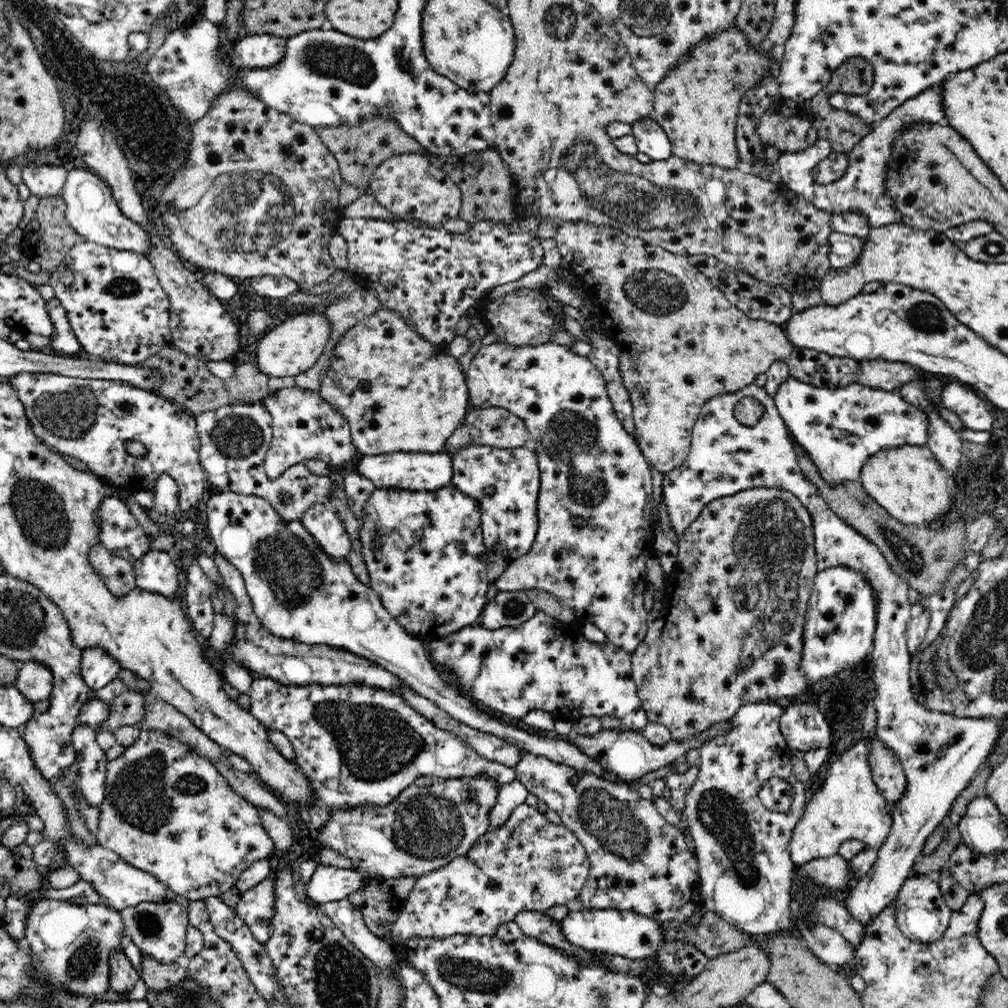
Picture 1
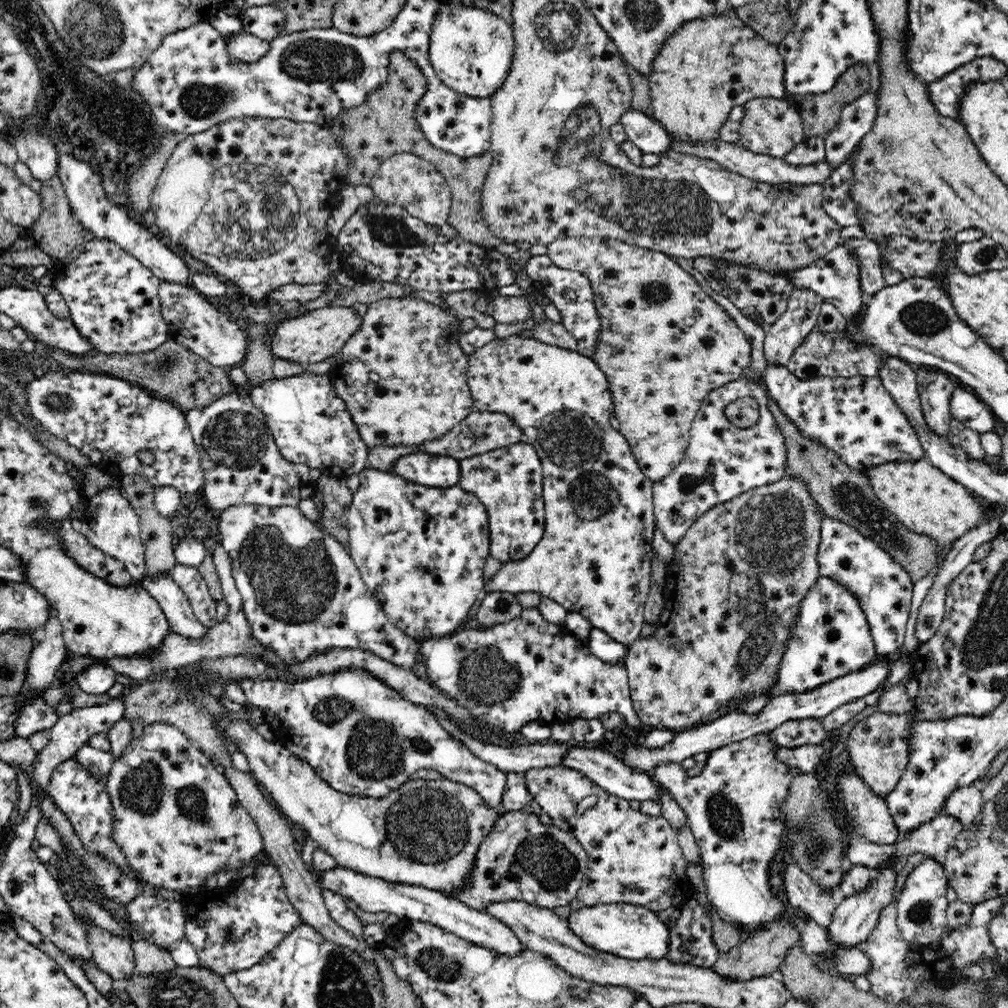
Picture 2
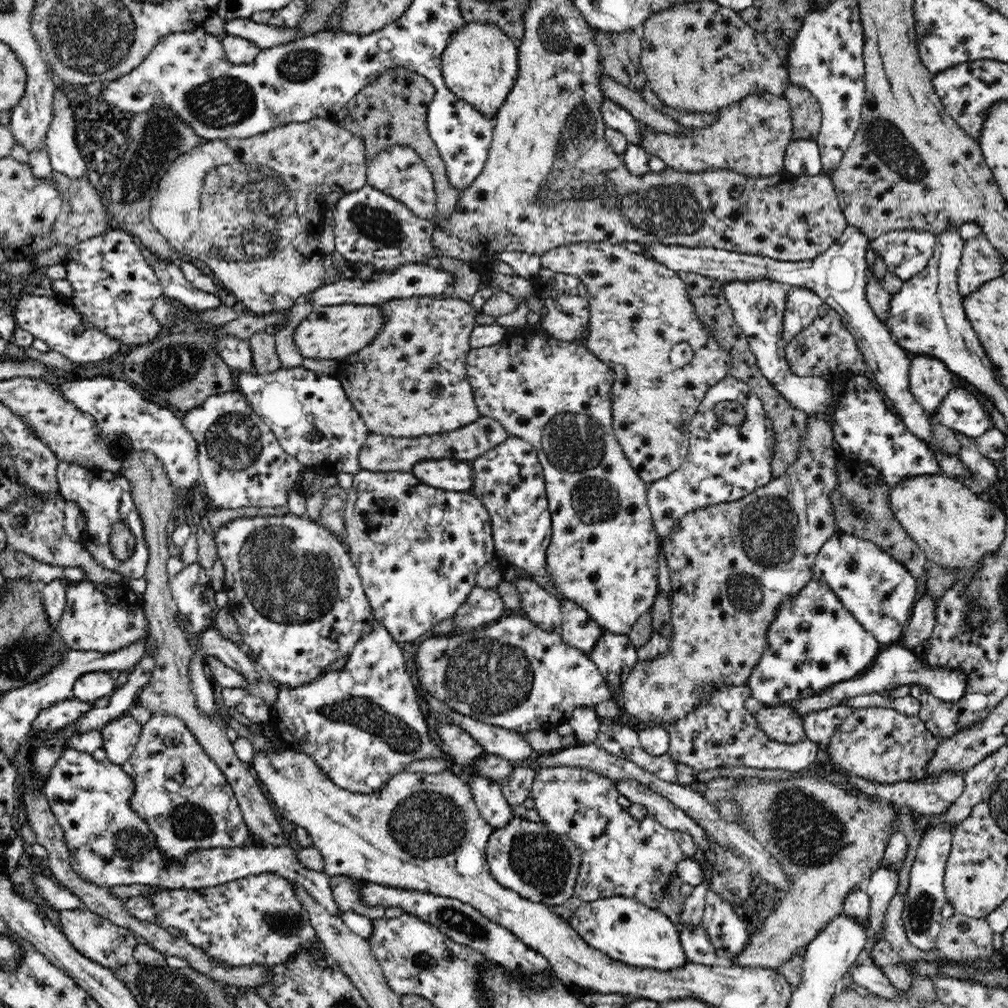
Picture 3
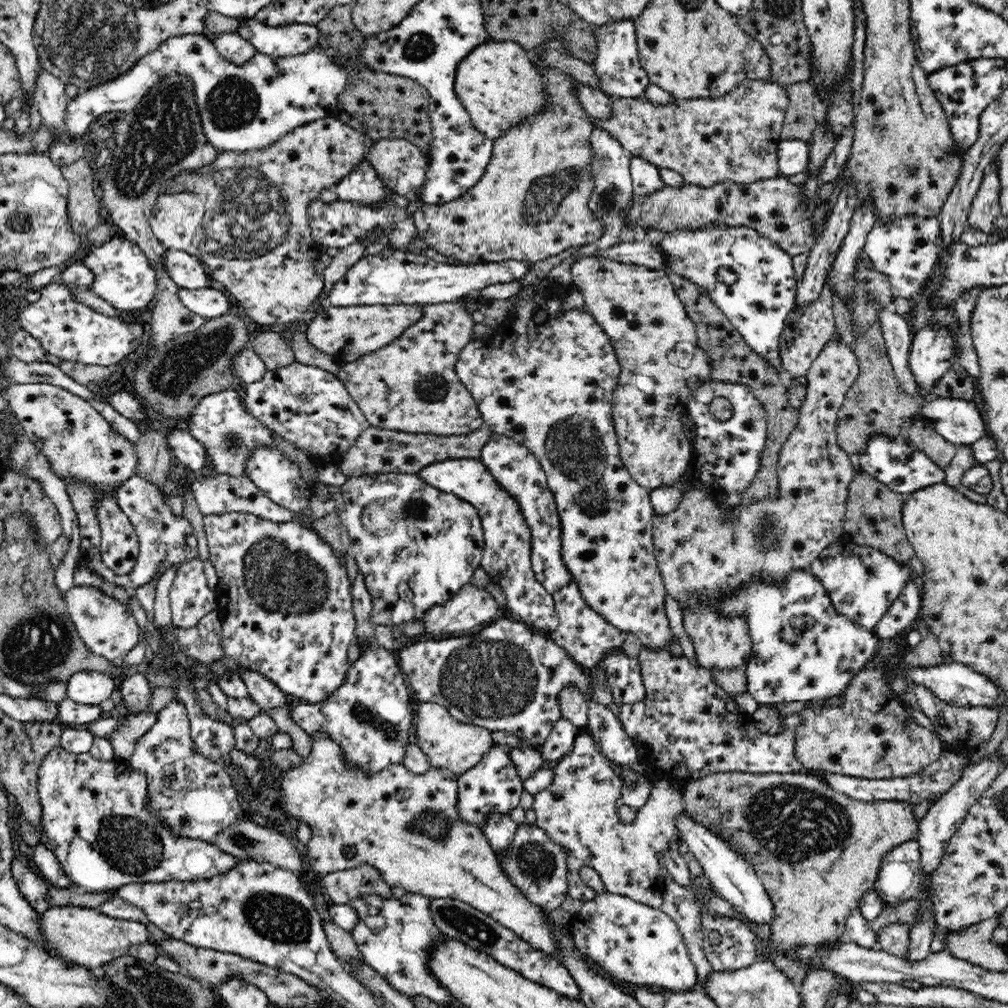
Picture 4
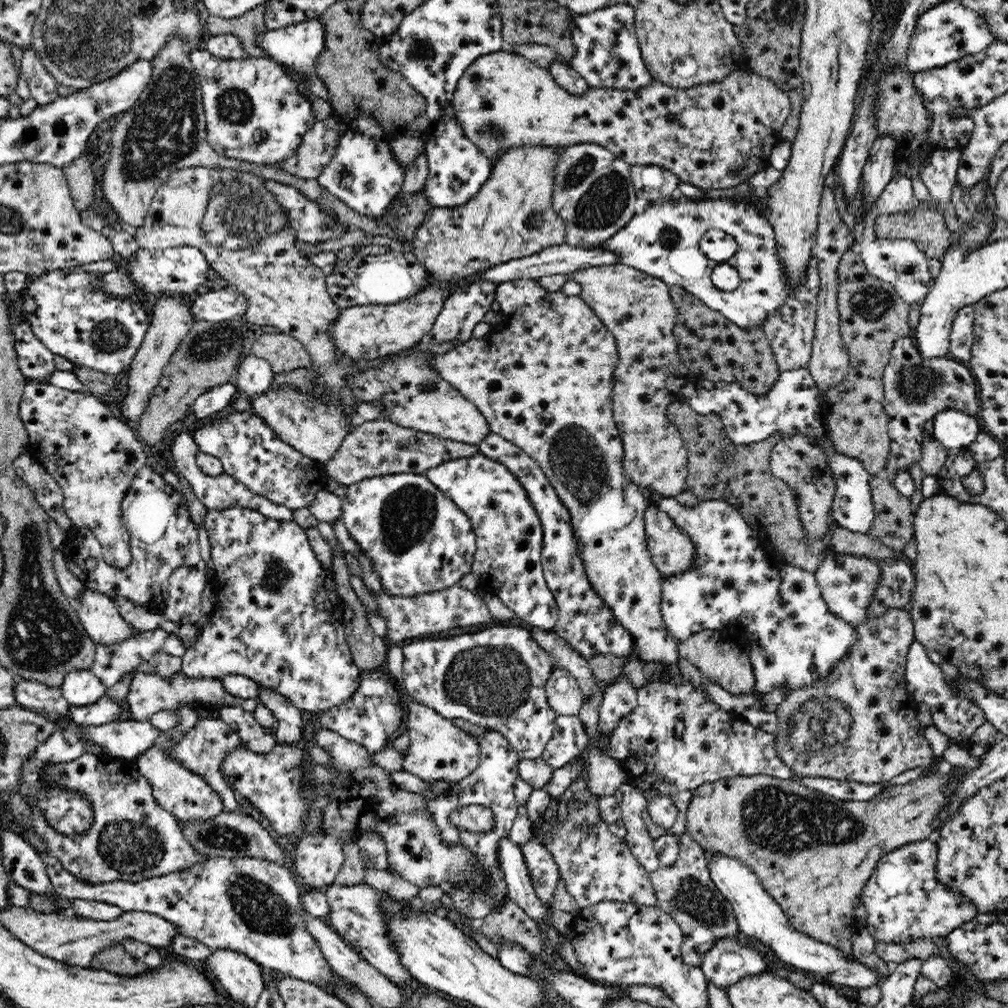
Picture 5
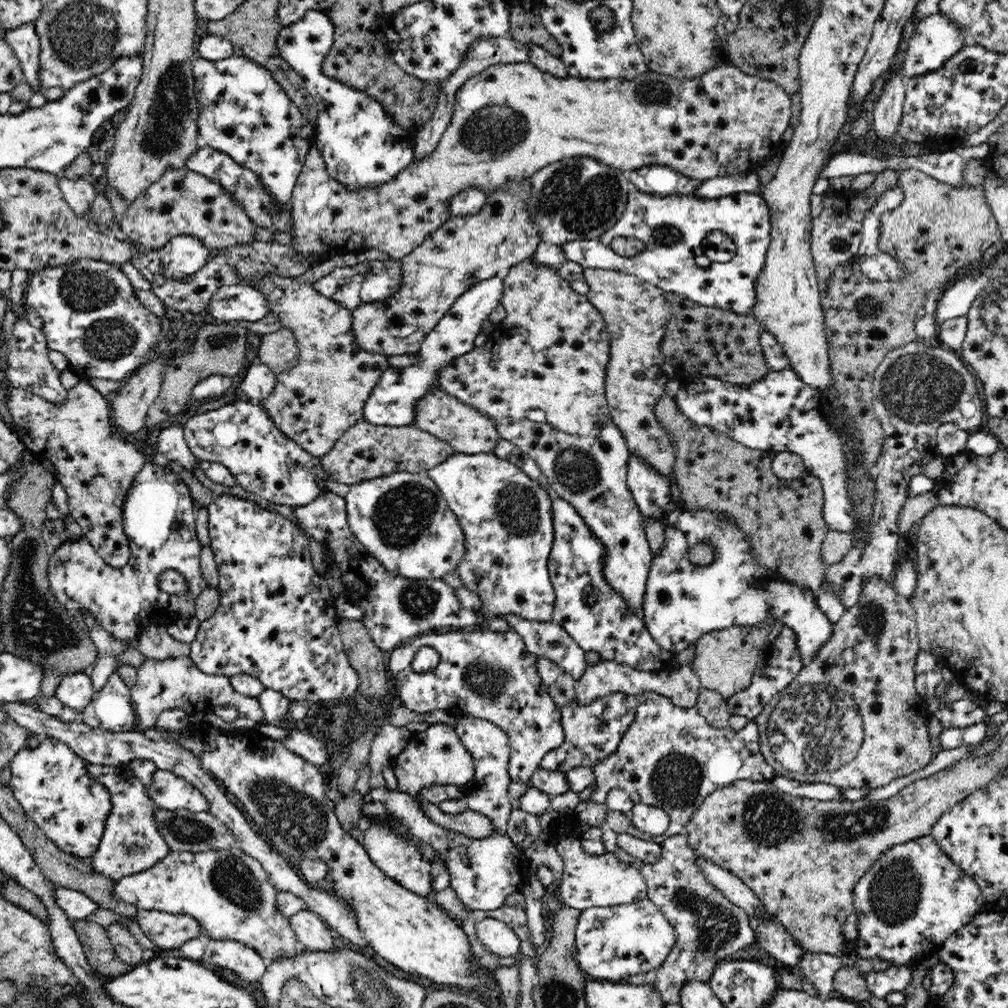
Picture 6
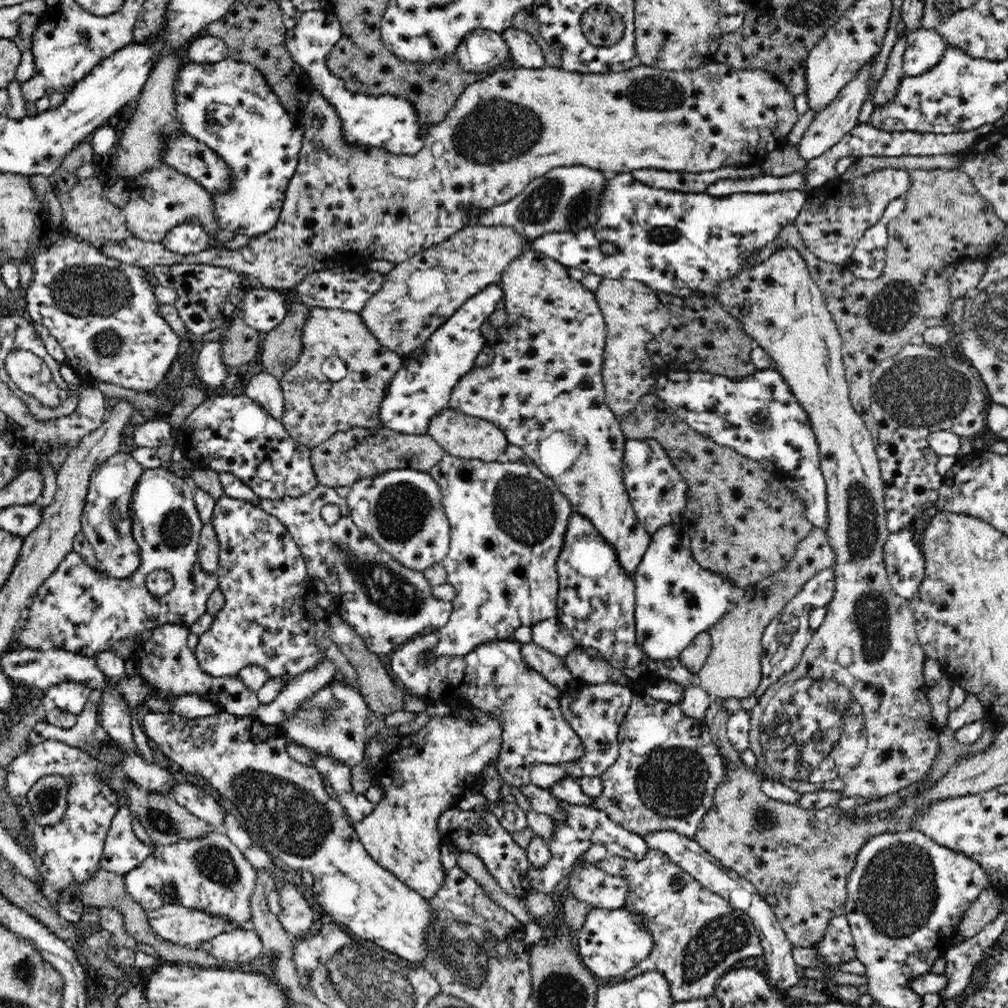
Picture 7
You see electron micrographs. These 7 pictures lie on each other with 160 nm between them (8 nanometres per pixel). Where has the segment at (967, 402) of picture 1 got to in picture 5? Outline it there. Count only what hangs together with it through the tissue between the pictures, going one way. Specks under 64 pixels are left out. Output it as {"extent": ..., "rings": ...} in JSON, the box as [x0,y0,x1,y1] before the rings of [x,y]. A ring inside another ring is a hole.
{"extent":[933,410,983,450],"rings":[[[943,410],[933,420],[933,436],[948,450],[969,448],[983,431],[979,417],[961,410]]]}

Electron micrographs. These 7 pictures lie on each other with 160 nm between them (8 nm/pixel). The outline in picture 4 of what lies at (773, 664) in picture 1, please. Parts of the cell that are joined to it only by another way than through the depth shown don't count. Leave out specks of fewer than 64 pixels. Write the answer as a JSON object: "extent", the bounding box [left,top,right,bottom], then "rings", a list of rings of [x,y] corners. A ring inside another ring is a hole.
{"extent":[652,337,859,670],"rings":[[[840,337],[830,338],[830,342],[818,352],[805,376],[807,393],[802,406],[798,408],[798,424],[793,427],[787,442],[778,452],[776,468],[779,493],[775,497],[722,509],[709,494],[687,486],[677,509],[663,515],[654,513],[652,543],[658,570],[666,594],[682,602],[683,625],[694,644],[699,667],[734,670],[747,665],[751,659],[753,644],[744,615],[726,617],[716,611],[716,600],[722,598],[722,594],[744,588],[752,578],[761,578],[764,582],[782,582],[792,570],[810,571],[811,562],[844,533],[843,518],[849,497],[849,484],[856,475],[857,467],[852,464],[850,455],[838,445],[836,425],[838,410],[849,388],[856,382],[859,370],[854,351],[840,343]]]}

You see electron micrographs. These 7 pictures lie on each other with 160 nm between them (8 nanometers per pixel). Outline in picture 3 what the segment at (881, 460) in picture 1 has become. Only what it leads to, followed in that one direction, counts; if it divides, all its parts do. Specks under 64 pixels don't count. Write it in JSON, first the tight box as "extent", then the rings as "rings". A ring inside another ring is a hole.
{"extent":[889,474,1007,579],"rings":[[[945,474],[908,477],[889,492],[889,505],[906,532],[936,564],[964,570],[971,579],[977,573],[984,554],[1000,548],[1005,539],[1007,518],[984,497],[974,494],[962,481]]]}

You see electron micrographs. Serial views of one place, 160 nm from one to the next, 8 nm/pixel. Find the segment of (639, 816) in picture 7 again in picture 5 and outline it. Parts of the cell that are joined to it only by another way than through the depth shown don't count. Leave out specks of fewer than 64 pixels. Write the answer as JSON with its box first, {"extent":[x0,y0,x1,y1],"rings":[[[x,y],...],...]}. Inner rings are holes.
{"extent":[604,678,794,833],"rings":[[[671,678],[656,680],[637,690],[637,704],[626,718],[622,718],[609,736],[604,749],[626,771],[624,784],[636,786],[650,801],[658,796],[670,796],[678,809],[677,820],[670,832],[686,833],[686,816],[690,801],[702,784],[718,782],[730,777],[770,775],[781,780],[794,776],[792,769],[776,753],[777,738],[774,733],[751,728],[741,714],[724,712],[710,697],[705,696],[690,682],[673,682]]]}

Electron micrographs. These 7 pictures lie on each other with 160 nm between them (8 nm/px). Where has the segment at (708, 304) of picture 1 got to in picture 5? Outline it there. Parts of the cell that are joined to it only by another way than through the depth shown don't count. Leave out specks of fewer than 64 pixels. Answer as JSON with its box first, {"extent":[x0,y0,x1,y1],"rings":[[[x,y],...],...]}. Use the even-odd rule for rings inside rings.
{"extent":[570,263,690,497],"rings":[[[622,263],[610,266],[593,266],[570,274],[581,286],[579,298],[598,315],[598,318],[614,335],[618,351],[618,364],[613,374],[613,417],[617,422],[624,448],[625,473],[642,488],[649,488],[664,497],[675,497],[685,490],[688,474],[688,449],[685,448],[674,423],[670,422],[666,410],[672,402],[678,402],[682,384],[690,372],[678,353],[678,341],[674,337],[674,326],[678,310],[674,307],[669,286],[658,277]]]}

